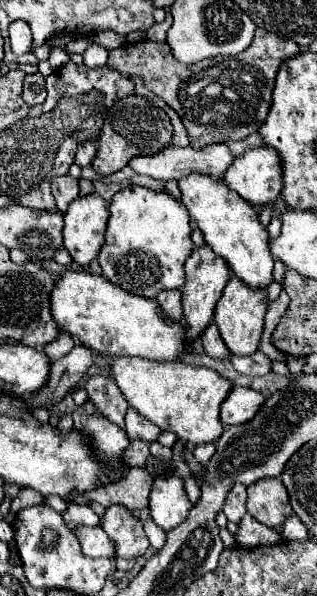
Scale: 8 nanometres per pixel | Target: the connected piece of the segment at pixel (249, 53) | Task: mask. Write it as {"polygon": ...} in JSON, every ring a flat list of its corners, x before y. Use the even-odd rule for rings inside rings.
{"polygon":[[257,28,253,44,235,56,213,56,195,64,181,64,175,60,167,42,143,40,109,50,107,66,129,78,141,76,147,90,165,100,179,114,191,146,199,150,213,142,243,140,261,128,271,106,279,64,295,56,297,50,301,48,293,40]]}

